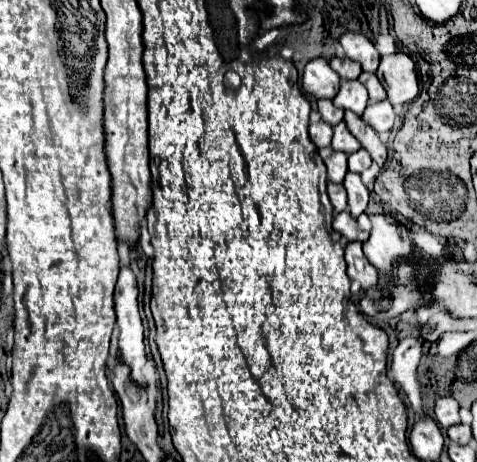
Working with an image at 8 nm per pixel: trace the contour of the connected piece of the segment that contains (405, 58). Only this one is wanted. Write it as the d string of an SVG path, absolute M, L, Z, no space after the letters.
M397 51L381 57L381 65L377 69L379 81L387 87L387 99L393 105L411 103L419 93L417 67L409 51Z

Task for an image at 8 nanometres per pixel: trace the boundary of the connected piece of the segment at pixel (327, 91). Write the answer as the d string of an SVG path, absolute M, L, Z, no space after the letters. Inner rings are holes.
M317 57L305 65L305 71L303 71L305 93L315 95L317 99L321 97L333 99L337 95L339 85L341 85L341 77L337 77L337 73L329 67L327 59Z

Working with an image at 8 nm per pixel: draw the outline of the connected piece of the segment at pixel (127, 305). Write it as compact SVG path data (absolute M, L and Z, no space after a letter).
M123 265L121 267L121 273L119 273L119 281L115 285L115 313L117 313L117 325L119 325L119 353L121 353L121 359L131 367L131 377L145 385L145 379L143 379L143 363L147 361L147 355L145 355L145 343L143 343L143 325L141 325L141 315L139 315L139 303L137 303L137 277L133 273L133 269L129 265Z

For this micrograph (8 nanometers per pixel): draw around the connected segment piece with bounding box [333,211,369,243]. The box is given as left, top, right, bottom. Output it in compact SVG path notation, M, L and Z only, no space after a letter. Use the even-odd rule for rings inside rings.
M343 211L343 213L337 213L337 215L335 215L335 219L333 219L333 229L339 231L347 241L361 241L361 243L363 243L363 241L369 237L369 233L363 231L363 229L357 225L355 217L353 217L349 211Z

